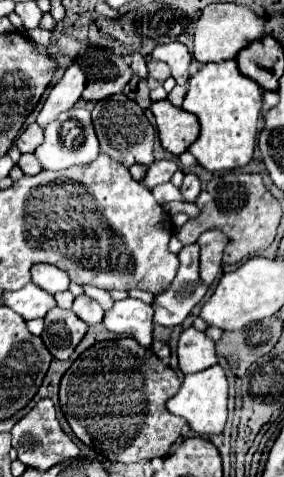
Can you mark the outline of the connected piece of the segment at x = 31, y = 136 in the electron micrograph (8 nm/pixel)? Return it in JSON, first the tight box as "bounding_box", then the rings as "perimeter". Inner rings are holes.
{"bounding_box":[16,123,44,153],"perimeter":[[[32,123],[16,141],[16,147],[20,149],[20,153],[34,153],[36,147],[44,141],[44,129],[36,123]]]}

